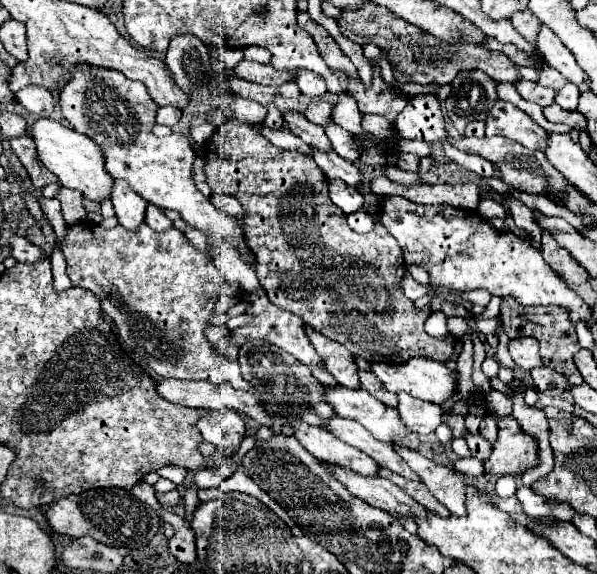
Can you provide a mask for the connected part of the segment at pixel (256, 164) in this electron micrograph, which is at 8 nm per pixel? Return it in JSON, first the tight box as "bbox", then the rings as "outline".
{"bbox":[206,95,454,361],"outline":[[[232,95],[232,103],[230,103],[232,111],[234,111],[234,119],[228,119],[214,135],[212,141],[206,141],[206,181],[208,185],[212,187],[212,191],[216,193],[228,193],[228,195],[234,195],[248,211],[248,217],[244,221],[244,241],[250,245],[250,249],[254,251],[256,255],[256,273],[258,273],[258,279],[260,279],[260,285],[268,291],[268,299],[278,305],[280,309],[286,309],[290,313],[296,313],[298,317],[302,317],[302,321],[314,329],[320,329],[326,337],[330,339],[336,339],[340,345],[344,345],[346,349],[352,349],[354,353],[362,355],[364,359],[368,361],[408,361],[410,357],[430,357],[430,359],[436,359],[436,361],[448,361],[450,355],[454,353],[454,339],[448,337],[448,339],[434,339],[430,337],[426,331],[424,331],[424,321],[426,317],[430,315],[430,307],[424,307],[424,309],[416,309],[412,305],[410,299],[404,297],[402,289],[400,289],[400,279],[406,271],[404,267],[404,259],[402,259],[402,251],[398,249],[398,243],[396,239],[384,229],[384,225],[376,223],[376,229],[370,231],[368,235],[360,235],[360,233],[354,233],[348,225],[346,225],[346,215],[330,201],[328,197],[328,179],[326,175],[322,173],[322,169],[318,169],[318,165],[314,165],[314,159],[308,157],[308,155],[302,155],[300,151],[288,151],[288,149],[280,149],[280,147],[274,147],[256,127],[258,123],[258,113],[266,113],[266,107],[260,105],[258,101],[252,101],[252,99],[244,99],[244,97],[238,97],[238,95]]]}

